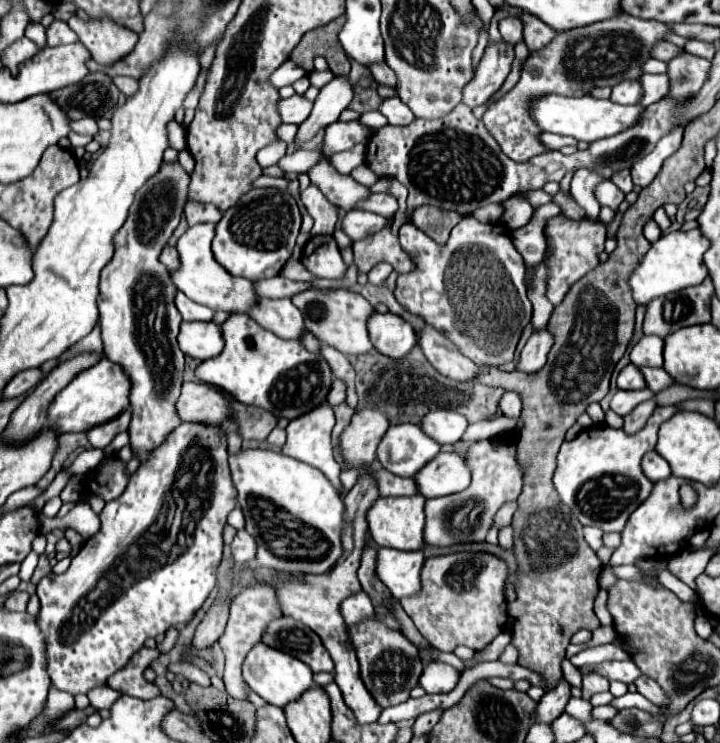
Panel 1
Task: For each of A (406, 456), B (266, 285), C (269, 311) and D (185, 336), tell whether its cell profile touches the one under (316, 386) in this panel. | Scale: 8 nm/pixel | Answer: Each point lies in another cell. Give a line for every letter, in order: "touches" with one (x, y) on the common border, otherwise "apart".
A: apart
B: apart
C: touches (271, 330)
D: touches (221, 349)

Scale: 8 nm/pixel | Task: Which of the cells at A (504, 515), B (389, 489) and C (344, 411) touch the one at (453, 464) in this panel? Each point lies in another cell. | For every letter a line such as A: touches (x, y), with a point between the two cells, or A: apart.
A: apart
B: touches (416, 484)
C: apart

